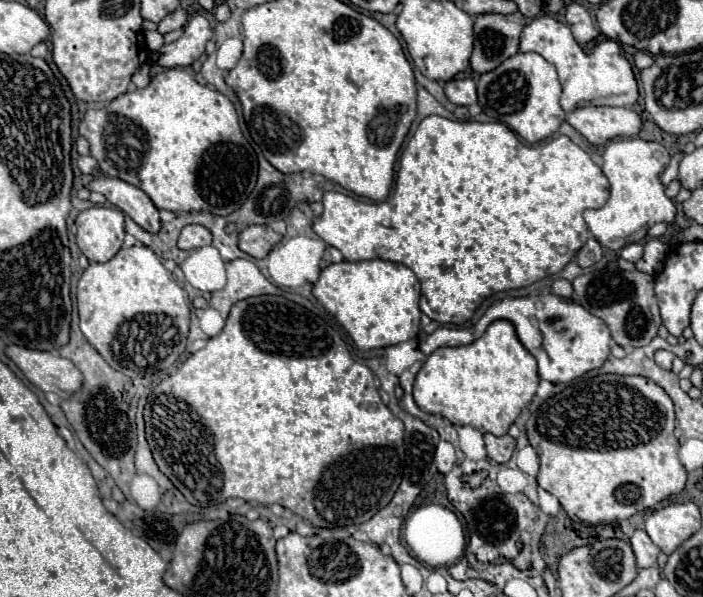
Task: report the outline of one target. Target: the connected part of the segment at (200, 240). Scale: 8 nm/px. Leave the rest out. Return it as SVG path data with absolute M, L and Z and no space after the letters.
M189 224L181 230L179 248L181 250L195 250L195 248L203 248L203 246L211 244L211 240L213 240L213 236L211 236L211 232L207 232L205 226Z

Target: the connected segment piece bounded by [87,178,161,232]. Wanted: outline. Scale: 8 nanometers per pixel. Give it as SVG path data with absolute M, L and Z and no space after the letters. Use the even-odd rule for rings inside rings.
M95 178L87 184L87 188L101 192L113 206L129 214L143 230L159 232L159 210L141 188L135 188L119 178Z

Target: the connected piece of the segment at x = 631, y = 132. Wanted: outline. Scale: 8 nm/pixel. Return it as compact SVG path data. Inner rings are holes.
M583 106L569 112L567 122L591 144L605 144L615 136L635 136L641 130L641 116L631 108Z

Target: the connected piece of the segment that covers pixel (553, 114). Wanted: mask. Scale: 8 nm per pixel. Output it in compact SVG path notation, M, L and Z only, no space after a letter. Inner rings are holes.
M517 52L513 58L505 60L499 68L481 74L477 82L477 94L481 108L489 118L507 124L529 144L553 136L559 130L561 122L565 120L565 112L559 106L561 84L555 66L535 52L529 54Z

